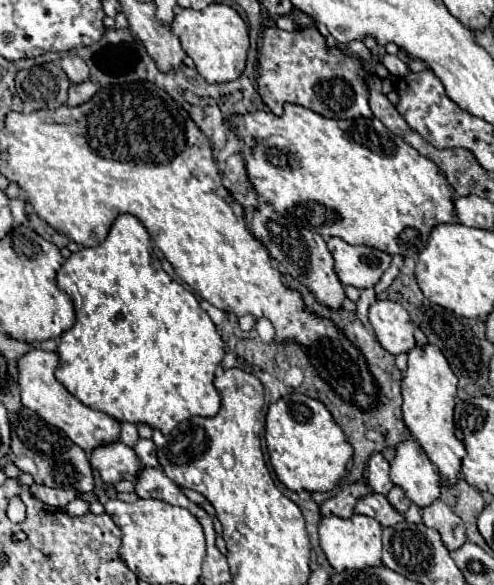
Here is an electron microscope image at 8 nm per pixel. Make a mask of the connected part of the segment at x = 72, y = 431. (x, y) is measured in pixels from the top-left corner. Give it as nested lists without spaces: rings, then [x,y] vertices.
[[[35,348],[27,354],[23,354],[17,360],[19,370],[19,390],[21,390],[21,404],[29,410],[37,412],[47,424],[57,426],[63,430],[77,446],[81,446],[85,452],[91,452],[93,448],[101,444],[109,444],[119,440],[119,422],[107,416],[105,412],[93,410],[85,404],[81,404],[75,396],[71,396],[53,376],[55,368],[59,364],[59,356],[55,352],[47,352],[43,348]]]

